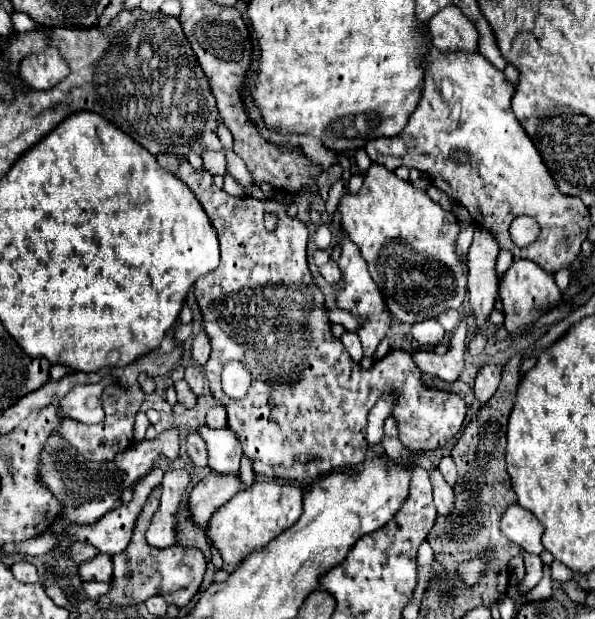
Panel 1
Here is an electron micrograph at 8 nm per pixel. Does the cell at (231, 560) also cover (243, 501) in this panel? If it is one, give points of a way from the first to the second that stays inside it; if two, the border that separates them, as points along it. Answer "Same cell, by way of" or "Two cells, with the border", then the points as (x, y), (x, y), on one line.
Same cell, by way of (227, 523)

